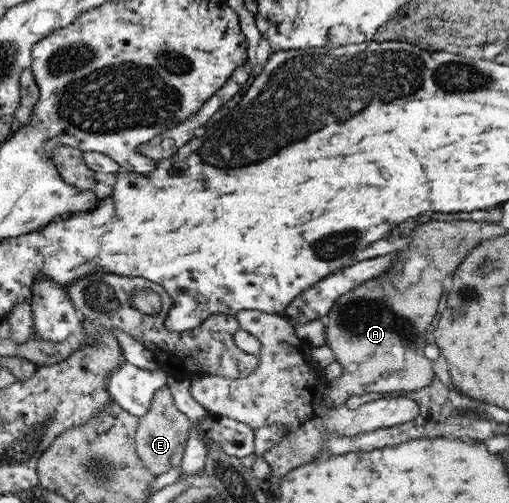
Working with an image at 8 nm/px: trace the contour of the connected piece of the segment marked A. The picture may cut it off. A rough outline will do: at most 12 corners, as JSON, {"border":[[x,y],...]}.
{"border":[[430,220],[340,296],[322,402],[430,386],[442,280],[490,236]]}

